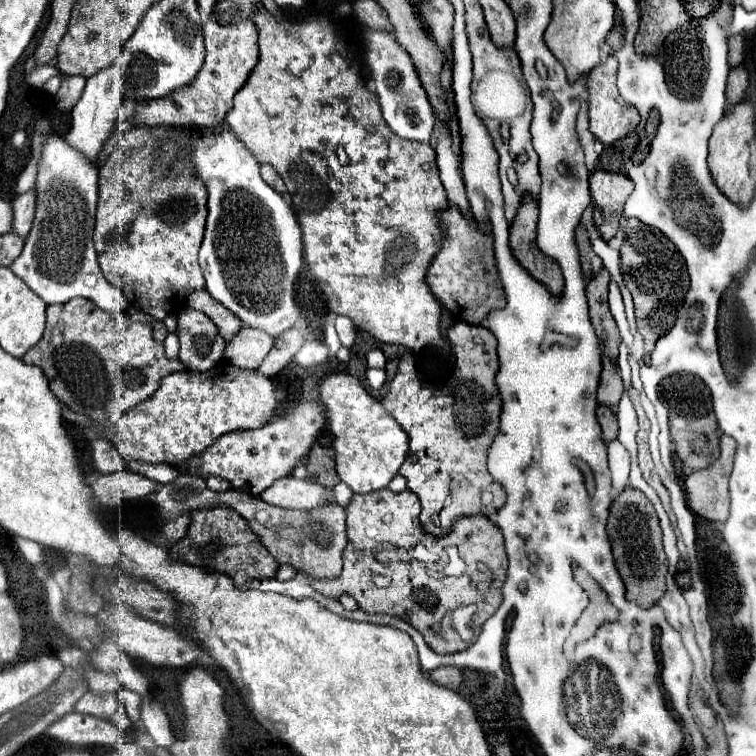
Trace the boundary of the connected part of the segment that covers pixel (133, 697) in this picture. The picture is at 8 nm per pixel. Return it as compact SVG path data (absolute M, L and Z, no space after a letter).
M120 687L120 689L118 689L118 699L120 699L120 703L126 707L130 719L132 719L132 721L138 721L138 719L140 719L140 711L138 711L138 709L140 709L142 697L140 697L138 693L126 689L126 687Z

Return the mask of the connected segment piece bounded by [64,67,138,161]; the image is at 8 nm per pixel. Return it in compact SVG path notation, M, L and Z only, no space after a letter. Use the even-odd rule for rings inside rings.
M108 67L108 69L102 69L98 71L96 75L92 75L88 81L86 81L86 87L82 91L82 97L78 99L78 103L72 107L72 127L70 131L64 135L64 139L78 151L82 151L86 157L94 157L98 161L98 153L102 151L104 143L108 141L108 137L112 137L114 129L116 129L116 121L120 115L126 116L127 119L124 123L118 125L120 131L128 131L136 125L132 125L132 122L128 117L132 117L134 109L138 104L137 101L130 101L126 97L124 87L122 87L122 81L116 73L114 67ZM128 120L128 121L127 121Z

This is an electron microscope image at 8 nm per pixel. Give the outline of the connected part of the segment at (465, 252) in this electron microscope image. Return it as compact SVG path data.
M456 205L440 211L438 219L444 229L444 241L428 267L426 283L434 297L458 319L480 325L490 311L502 309L504 305L504 293L494 265L492 235L470 213L462 213Z

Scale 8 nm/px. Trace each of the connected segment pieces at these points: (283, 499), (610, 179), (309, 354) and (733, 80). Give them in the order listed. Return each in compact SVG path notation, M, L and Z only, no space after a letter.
M286 475L280 477L272 487L268 487L260 495L260 499L284 509L314 509L328 501L328 493L322 485L314 481Z
M594 171L590 175L590 193L594 199L594 225L602 239L612 239L618 231L624 203L632 193L634 183L622 173Z
M310 341L310 343L304 343L302 349L296 353L294 361L302 367L314 367L314 365L320 365L328 359L328 351L324 347L318 345L320 341Z
M738 65L730 71L730 77L728 77L728 87L726 87L728 101L730 103L742 101L742 97L746 95L746 87L748 87L748 71L744 69L744 65Z

